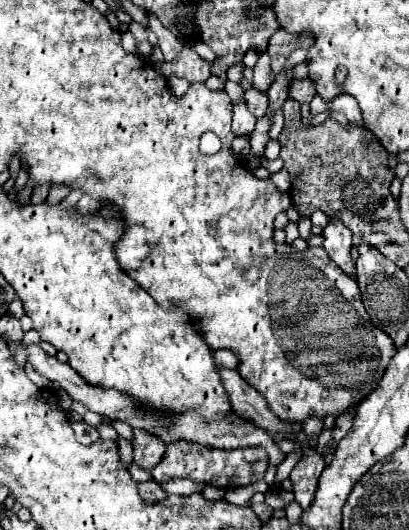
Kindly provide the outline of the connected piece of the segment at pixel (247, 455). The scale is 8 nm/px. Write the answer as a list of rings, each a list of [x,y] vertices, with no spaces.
[[[171,442],[161,458],[161,462],[151,470],[153,480],[167,482],[175,478],[189,478],[201,484],[211,484],[217,488],[237,488],[247,486],[259,478],[263,478],[269,466],[267,452],[261,448],[245,448],[245,450],[221,450],[221,448],[207,448],[195,446],[193,442]]]

